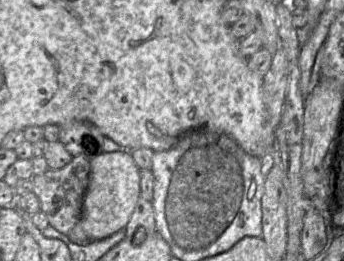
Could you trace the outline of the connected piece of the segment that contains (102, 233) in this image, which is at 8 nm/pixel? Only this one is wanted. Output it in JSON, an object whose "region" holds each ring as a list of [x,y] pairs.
{"region":[[[131,152],[102,153],[90,161],[90,176],[82,214],[69,232],[69,240],[78,245],[105,239],[124,230],[140,197],[140,174]]]}

